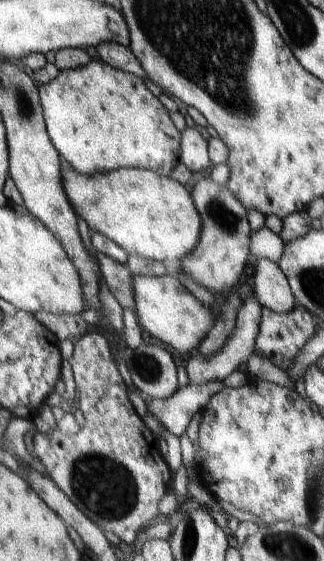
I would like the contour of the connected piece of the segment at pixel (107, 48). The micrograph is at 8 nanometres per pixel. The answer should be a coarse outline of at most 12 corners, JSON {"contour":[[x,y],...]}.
{"contour":[[101,42],[95,48],[109,66],[149,78],[130,47]]}

